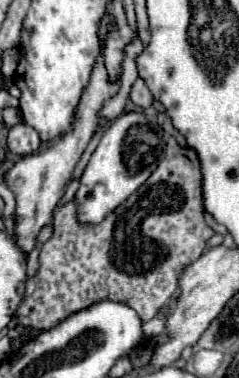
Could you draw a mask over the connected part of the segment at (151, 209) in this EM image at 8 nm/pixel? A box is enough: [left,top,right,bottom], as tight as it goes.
[16,138,214,330]

